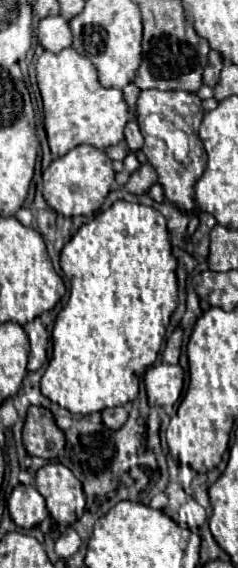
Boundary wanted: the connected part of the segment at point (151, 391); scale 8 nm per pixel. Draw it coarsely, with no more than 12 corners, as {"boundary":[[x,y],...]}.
{"boundary":[[155,364],[145,374],[147,400],[173,406],[183,390],[181,366]]}

